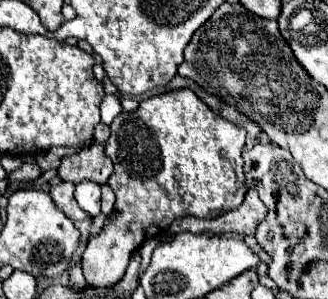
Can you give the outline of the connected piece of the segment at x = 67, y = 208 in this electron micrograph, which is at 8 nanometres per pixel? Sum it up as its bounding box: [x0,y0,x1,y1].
[50,183,88,221]

